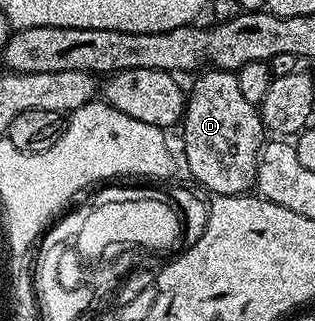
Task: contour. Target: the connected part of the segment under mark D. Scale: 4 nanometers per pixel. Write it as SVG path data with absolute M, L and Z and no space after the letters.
M203 89L190 90L185 101L181 130L183 129L183 157L187 160L187 169L191 177L199 185L208 189L208 194L217 196L237 196L246 194L255 184L259 151L265 144L265 126L260 110L248 101L207 101L207 93Z

